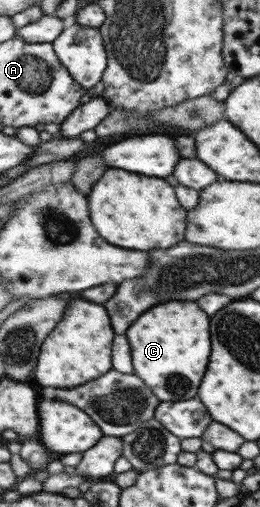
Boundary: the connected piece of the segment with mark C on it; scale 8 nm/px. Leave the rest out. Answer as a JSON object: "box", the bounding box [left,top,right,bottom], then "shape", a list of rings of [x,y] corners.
{"box":[127,301,209,402],"shape":[[[167,301],[141,313],[127,329],[133,373],[153,391],[159,402],[195,397],[209,357],[209,319],[189,301]]]}

